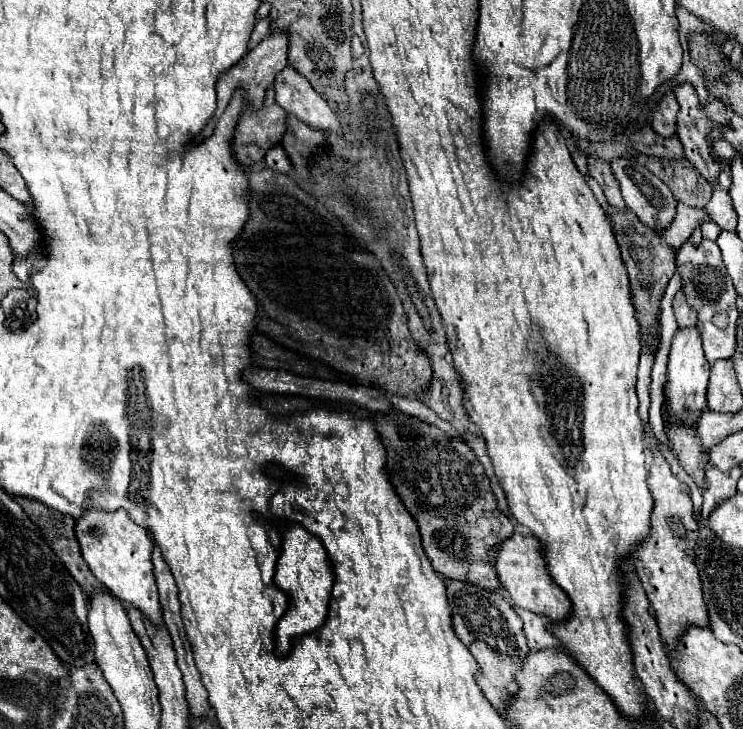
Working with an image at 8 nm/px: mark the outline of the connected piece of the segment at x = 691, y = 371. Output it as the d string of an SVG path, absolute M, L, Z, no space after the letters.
M698 326L680 328L672 338L672 350L668 356L668 376L666 376L666 404L672 418L678 418L686 424L696 424L702 410L706 408L706 388L708 388L710 364L704 358L702 340Z

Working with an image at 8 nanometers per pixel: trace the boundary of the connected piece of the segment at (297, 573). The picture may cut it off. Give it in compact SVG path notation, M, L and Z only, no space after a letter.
M280 522L282 532L282 554L276 568L276 584L290 596L290 608L284 618L278 622L276 636L278 636L278 654L290 650L290 640L298 634L306 634L322 626L328 614L328 600L330 600L330 586L334 582L334 574L330 570L330 560L326 558L324 546L306 530L296 524Z

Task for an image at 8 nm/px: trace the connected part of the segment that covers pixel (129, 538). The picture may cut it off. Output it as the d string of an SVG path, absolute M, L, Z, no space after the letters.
M90 510L76 522L76 538L92 574L110 590L110 594L138 608L152 624L164 624L162 606L158 602L158 588L152 572L154 542L142 526L134 524L124 510Z

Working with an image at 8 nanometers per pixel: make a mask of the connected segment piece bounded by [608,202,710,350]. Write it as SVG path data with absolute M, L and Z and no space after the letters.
M678 204L678 212L670 226L662 230L652 230L650 226L642 224L630 208L614 208L608 206L610 212L610 224L616 236L616 242L622 252L622 260L630 274L630 290L632 290L632 302L638 310L638 322L642 328L642 346L648 350L658 350L658 314L660 314L660 300L664 296L664 290L668 286L668 280L676 272L676 252L682 248L682 244L690 238L694 228L702 226L706 220L710 220L710 214L706 208L692 208L686 204Z

